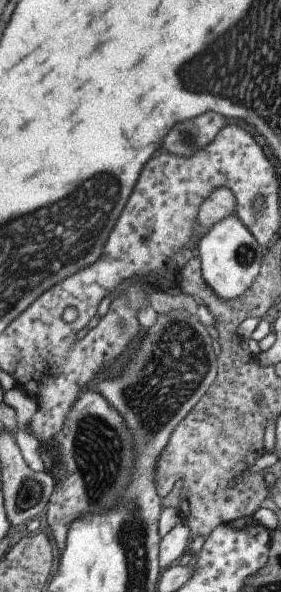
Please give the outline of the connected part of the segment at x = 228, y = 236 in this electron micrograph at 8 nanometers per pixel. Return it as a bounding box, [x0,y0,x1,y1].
[196,215,265,300]

